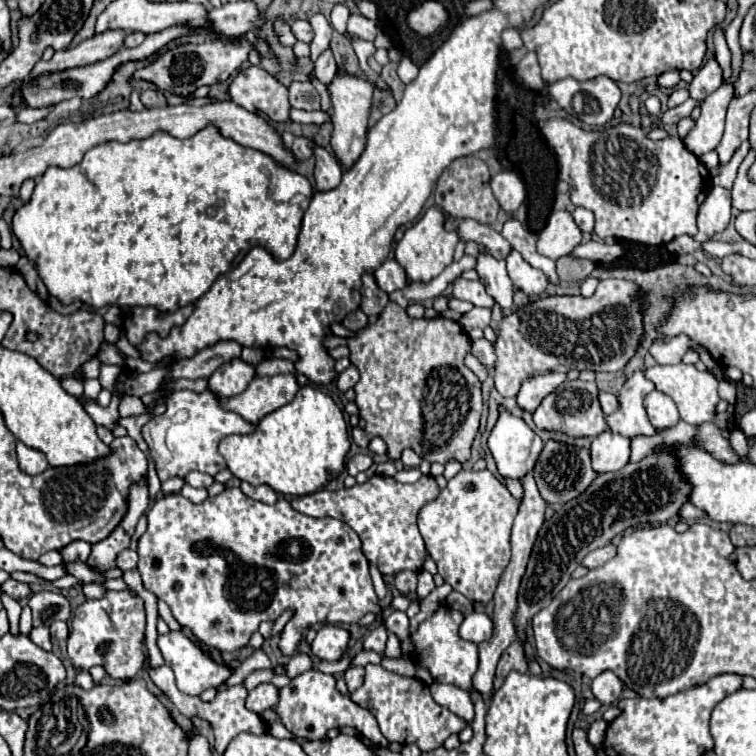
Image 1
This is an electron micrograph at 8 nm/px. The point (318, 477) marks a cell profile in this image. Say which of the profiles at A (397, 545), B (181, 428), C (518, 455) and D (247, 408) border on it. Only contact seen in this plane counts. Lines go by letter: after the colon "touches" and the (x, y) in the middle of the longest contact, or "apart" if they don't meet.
A: touches (307, 494)
B: touches (226, 436)
C: apart
D: touches (279, 407)

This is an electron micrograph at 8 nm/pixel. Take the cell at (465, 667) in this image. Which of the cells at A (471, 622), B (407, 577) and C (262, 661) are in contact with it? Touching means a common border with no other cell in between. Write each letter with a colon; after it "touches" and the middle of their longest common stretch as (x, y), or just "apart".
A: touches (461, 637)
B: apart
C: apart

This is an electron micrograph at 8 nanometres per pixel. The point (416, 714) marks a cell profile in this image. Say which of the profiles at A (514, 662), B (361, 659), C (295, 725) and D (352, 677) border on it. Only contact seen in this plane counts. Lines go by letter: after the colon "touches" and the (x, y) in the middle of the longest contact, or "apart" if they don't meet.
A: apart
B: touches (372, 663)
C: touches (371, 714)
D: touches (362, 682)

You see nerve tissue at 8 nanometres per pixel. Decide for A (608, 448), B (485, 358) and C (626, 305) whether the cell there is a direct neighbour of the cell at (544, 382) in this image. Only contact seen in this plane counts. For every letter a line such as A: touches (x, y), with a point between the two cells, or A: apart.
A: apart
B: apart
C: touches (539, 374)

